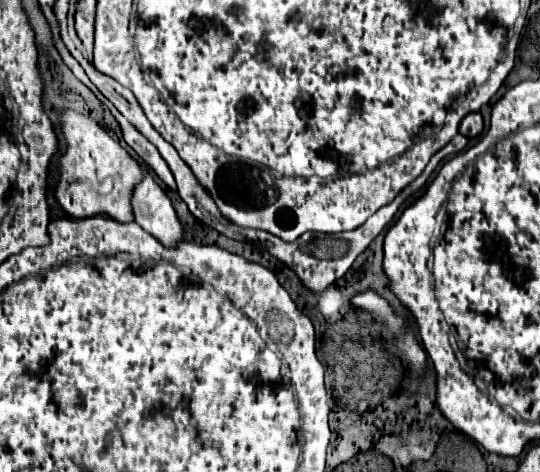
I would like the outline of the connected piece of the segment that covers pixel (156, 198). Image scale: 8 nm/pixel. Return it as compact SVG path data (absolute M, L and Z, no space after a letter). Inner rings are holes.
M142 167L144 181L136 185L132 195L132 209L136 223L154 235L166 247L176 247L184 239L184 227L172 207L170 197L154 183L148 169Z

